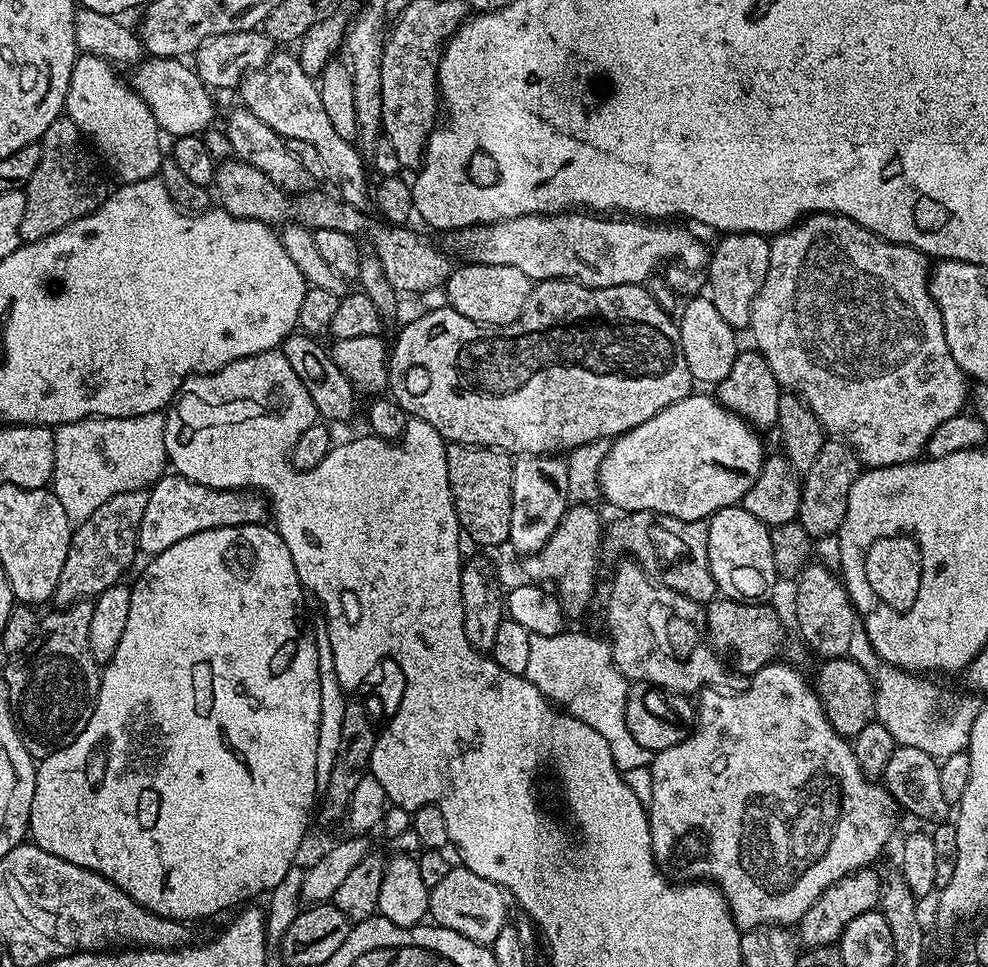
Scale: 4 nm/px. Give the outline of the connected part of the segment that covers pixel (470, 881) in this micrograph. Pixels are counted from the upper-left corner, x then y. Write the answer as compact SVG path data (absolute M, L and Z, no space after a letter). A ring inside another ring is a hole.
M449 867L446 878L438 882L428 894L428 916L437 928L454 930L454 934L462 934L462 938L470 938L470 942L491 945L501 933L504 924L509 923L506 893L494 882L486 878L478 878L466 867Z

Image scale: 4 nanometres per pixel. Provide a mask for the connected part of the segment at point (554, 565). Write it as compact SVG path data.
M580 502L569 507L562 518L558 530L533 556L523 557L524 572L529 581L544 586L553 584L555 595L569 613L580 612L592 600L592 591L596 588L596 571L600 568L602 557L602 523L600 516L588 502Z

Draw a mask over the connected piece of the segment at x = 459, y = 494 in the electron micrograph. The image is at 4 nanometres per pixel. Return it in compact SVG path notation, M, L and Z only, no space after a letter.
M449 443L447 450L448 485L461 533L484 548L507 545L512 509L513 457L500 448L487 448L481 444Z

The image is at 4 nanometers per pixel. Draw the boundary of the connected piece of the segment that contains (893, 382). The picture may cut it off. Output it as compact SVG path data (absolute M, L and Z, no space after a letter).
M814 212L811 216L805 216L785 232L775 233L770 243L770 266L766 282L762 282L762 290L758 290L752 303L750 333L752 332L752 340L756 343L753 344L755 349L764 355L768 365L774 370L774 378L780 383L781 389L799 394L814 410L821 426L833 437L847 440L865 465L885 468L921 459L934 430L938 430L938 426L942 426L946 418L961 415L970 396L969 377L958 366L958 362L954 362L950 346L946 346L942 314L930 291L929 257L908 244L895 244L884 240L879 234L871 232L850 217L837 216L834 212Z

